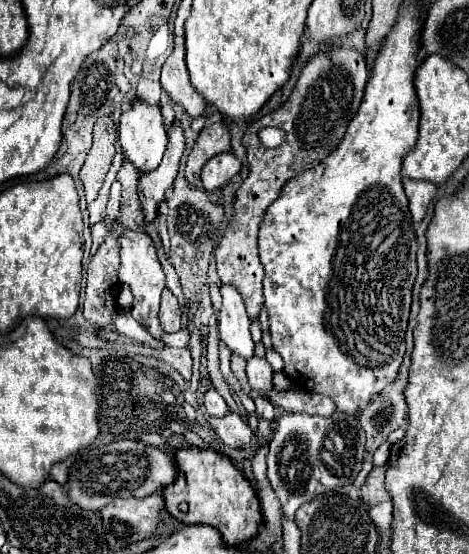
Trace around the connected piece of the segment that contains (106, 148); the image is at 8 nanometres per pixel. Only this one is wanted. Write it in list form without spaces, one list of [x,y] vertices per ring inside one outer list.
[[[100,117],[94,125],[94,145],[86,157],[86,163],[80,169],[80,181],[86,191],[86,203],[92,203],[102,187],[102,181],[112,165],[116,125],[110,117]]]

